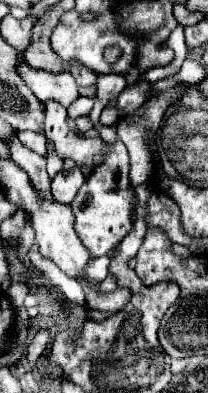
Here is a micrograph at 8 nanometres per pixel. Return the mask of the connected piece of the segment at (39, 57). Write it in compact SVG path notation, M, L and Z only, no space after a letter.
M39 22L37 24L37 30L33 32L33 36L39 40L35 40L29 46L29 50L25 52L25 58L29 58L29 64L33 68L43 68L47 72L61 72L67 68L67 64L63 60L59 60L59 56L53 52L53 48L49 44L49 30L53 26L55 26L55 22L51 22L51 24Z

